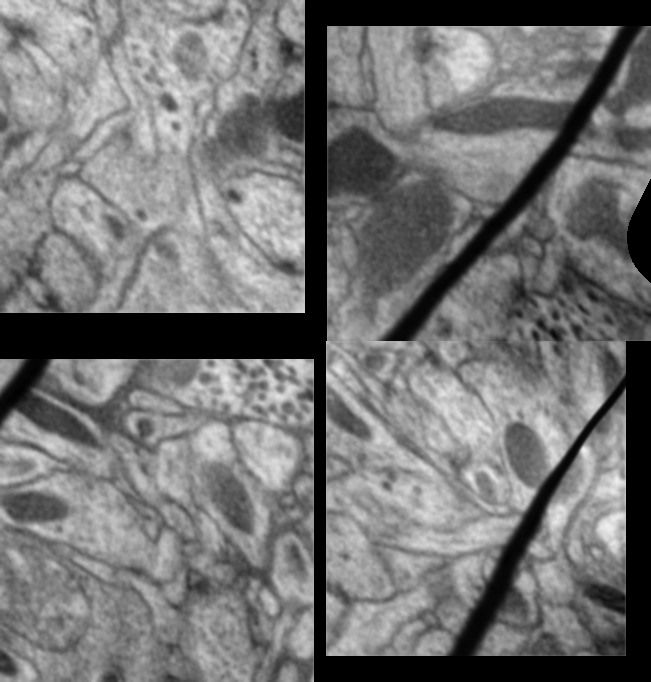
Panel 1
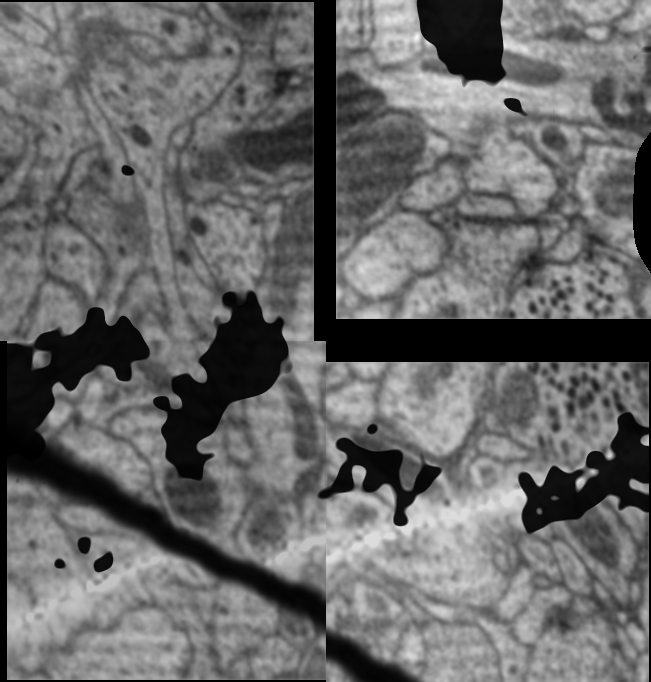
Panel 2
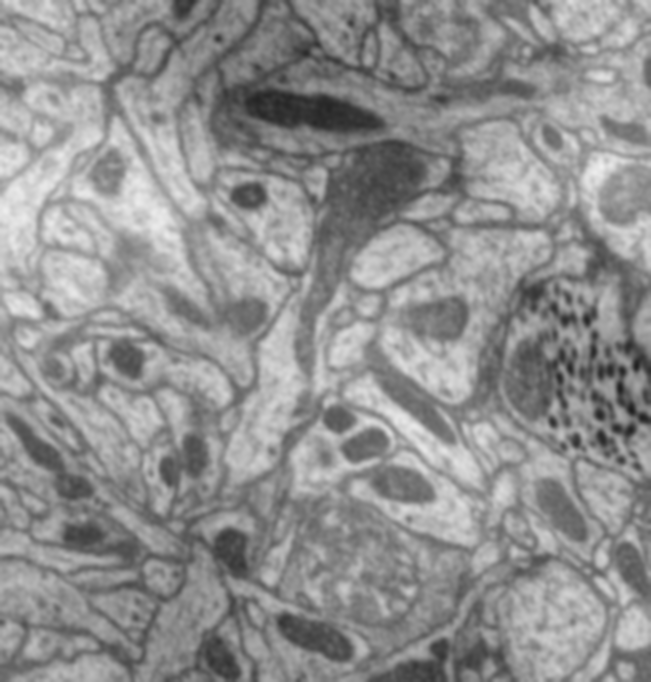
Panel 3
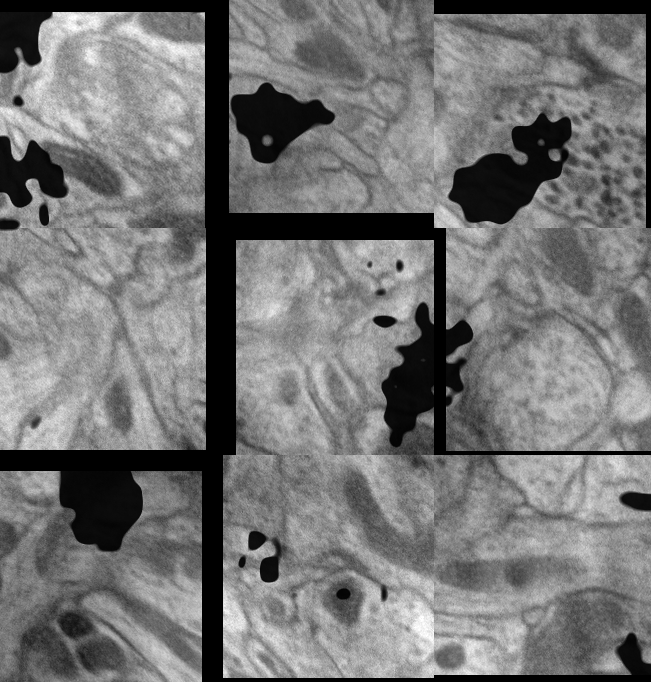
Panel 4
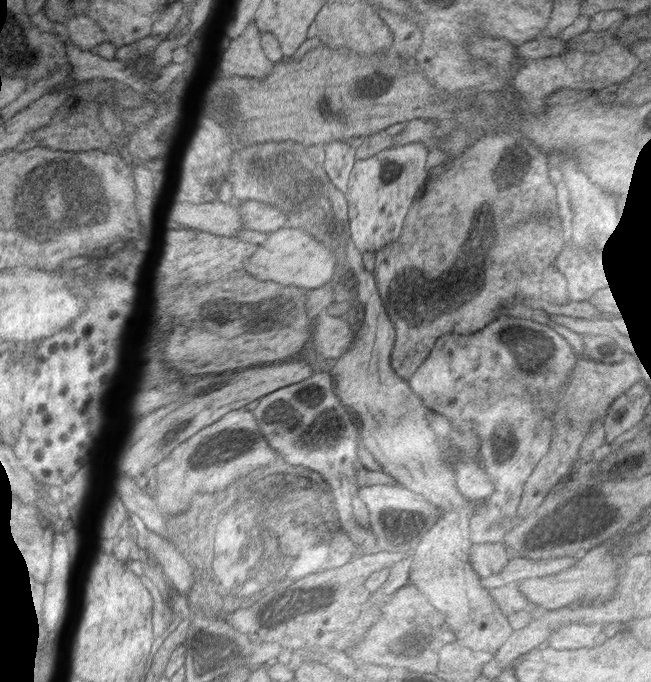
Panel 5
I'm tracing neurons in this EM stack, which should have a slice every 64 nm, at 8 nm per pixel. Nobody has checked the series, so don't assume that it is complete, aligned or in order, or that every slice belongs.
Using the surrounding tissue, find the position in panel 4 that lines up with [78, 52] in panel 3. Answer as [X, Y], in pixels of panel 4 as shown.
[71, 243]

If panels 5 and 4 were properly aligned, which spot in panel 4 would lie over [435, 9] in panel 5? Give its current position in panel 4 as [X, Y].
[180, 269]

